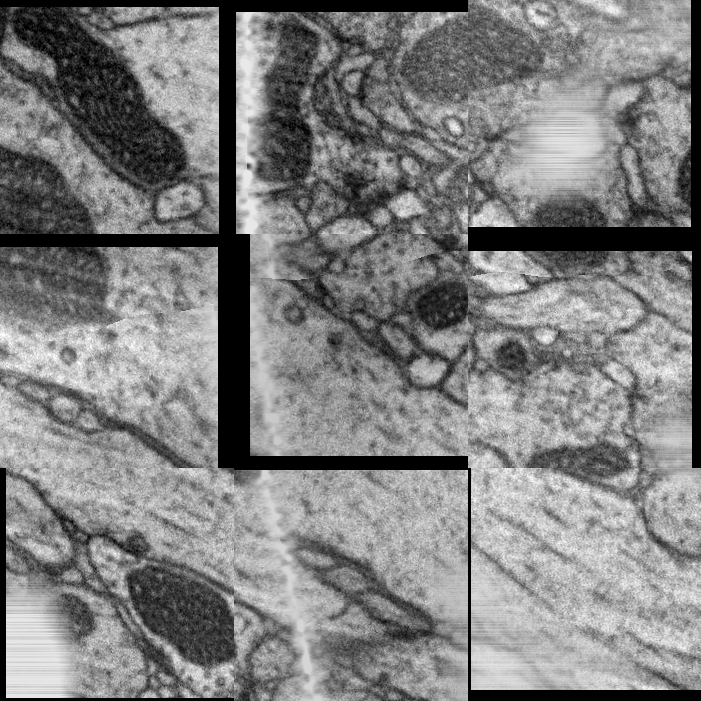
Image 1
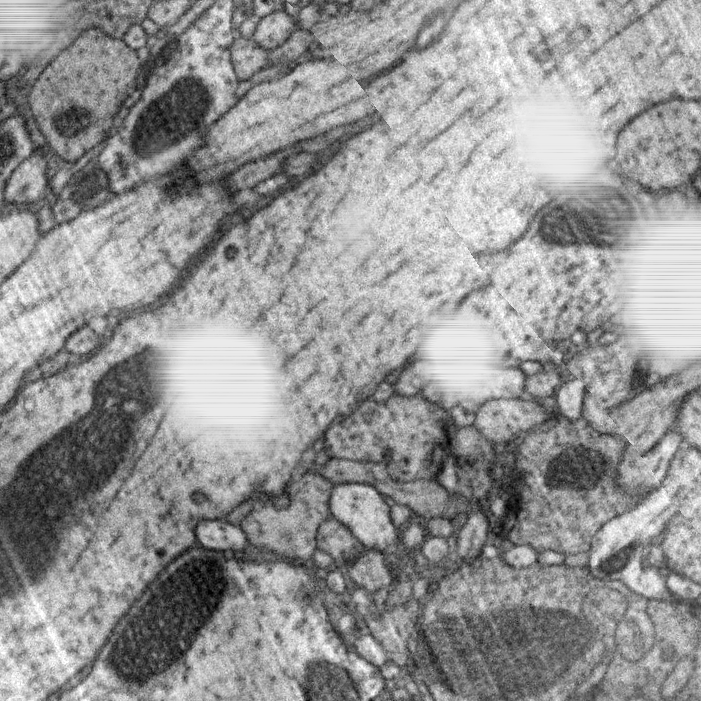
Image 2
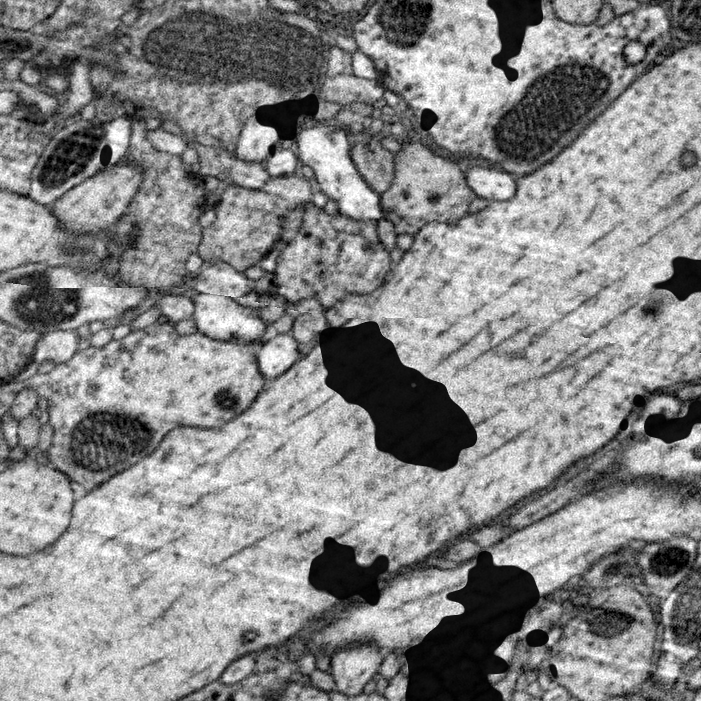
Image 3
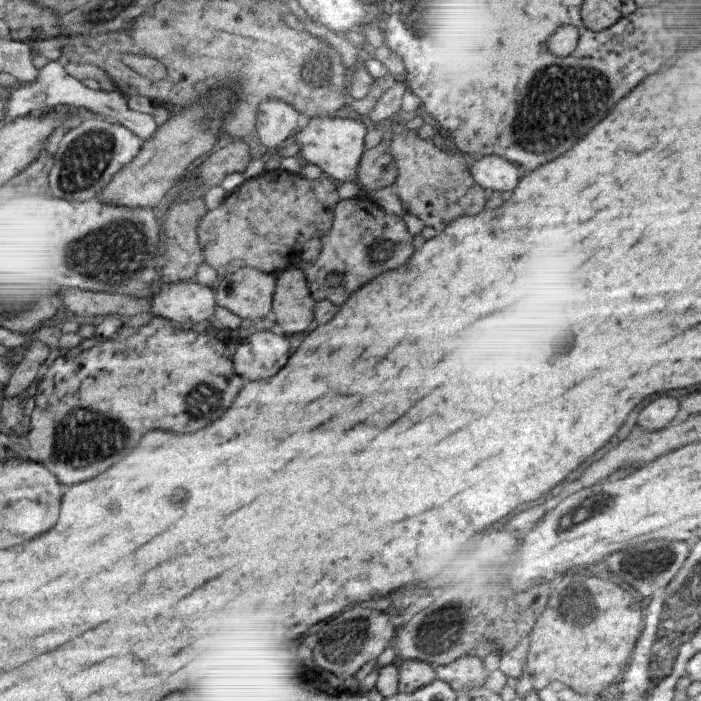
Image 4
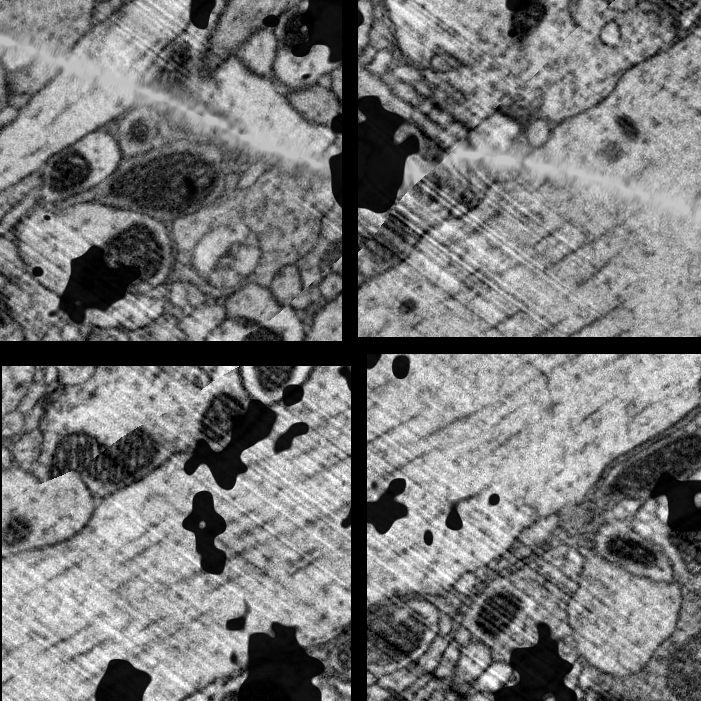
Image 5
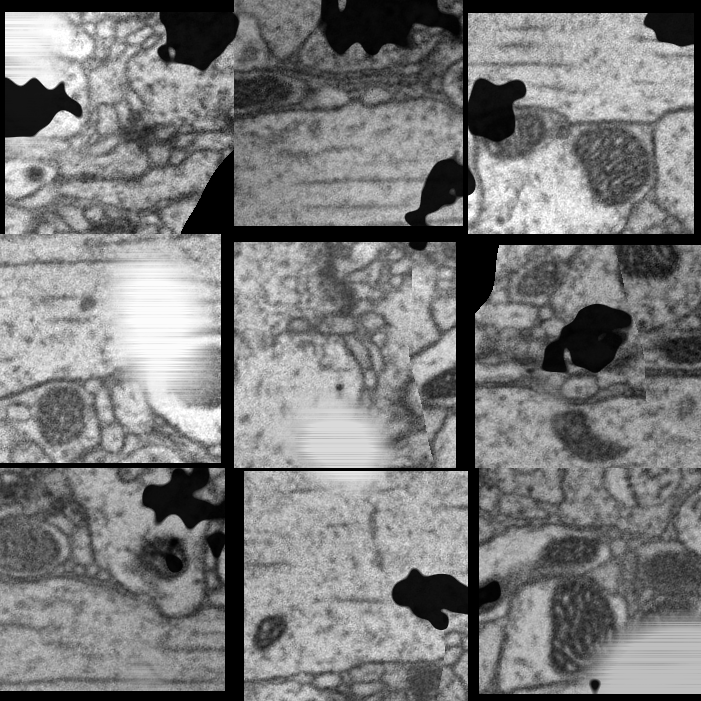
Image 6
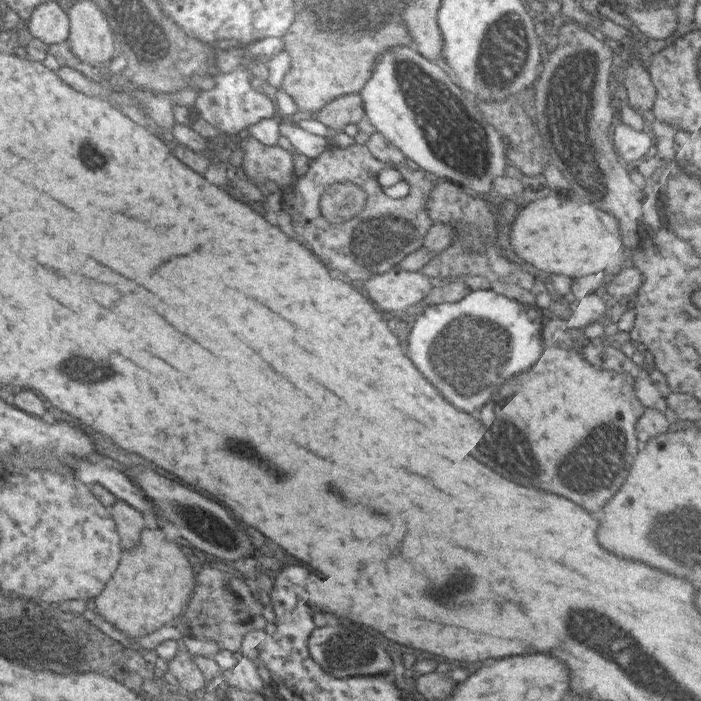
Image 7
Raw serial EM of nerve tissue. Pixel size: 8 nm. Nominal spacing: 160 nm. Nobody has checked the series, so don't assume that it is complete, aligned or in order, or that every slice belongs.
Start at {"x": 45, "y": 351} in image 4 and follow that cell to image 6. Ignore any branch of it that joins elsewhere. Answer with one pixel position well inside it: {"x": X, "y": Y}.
{"x": 107, "y": 82}

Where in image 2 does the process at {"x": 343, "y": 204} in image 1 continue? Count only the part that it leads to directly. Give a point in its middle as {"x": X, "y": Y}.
{"x": 335, "y": 539}

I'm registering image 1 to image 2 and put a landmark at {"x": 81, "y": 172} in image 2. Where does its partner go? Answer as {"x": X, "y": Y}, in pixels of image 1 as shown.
{"x": 82, "y": 562}

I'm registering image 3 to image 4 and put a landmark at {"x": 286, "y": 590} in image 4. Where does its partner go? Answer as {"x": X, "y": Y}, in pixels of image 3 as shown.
{"x": 300, "y": 592}

